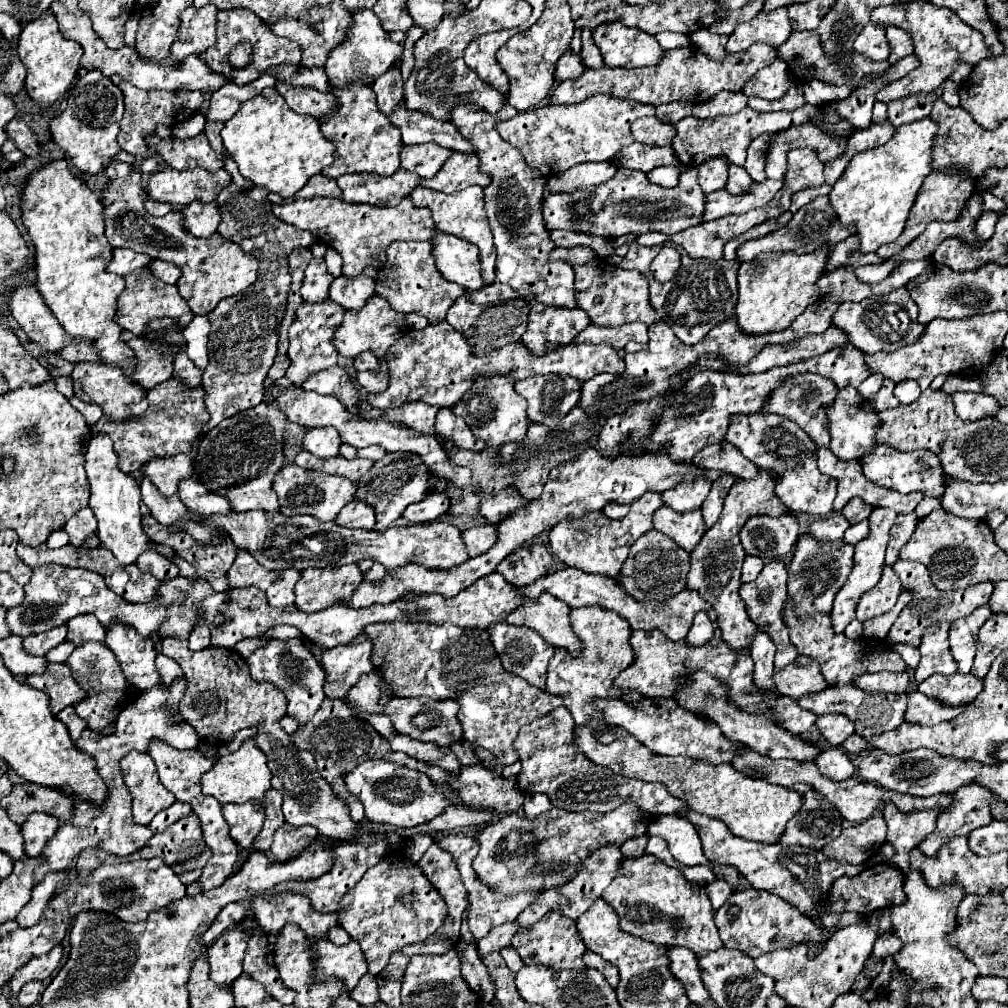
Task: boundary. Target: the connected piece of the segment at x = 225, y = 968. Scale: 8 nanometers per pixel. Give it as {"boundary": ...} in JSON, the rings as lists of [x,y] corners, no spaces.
{"boundary":[[[246,918],[226,930],[208,950],[206,960],[210,964],[210,980],[230,988],[230,984],[242,974],[242,956],[248,940],[256,928],[246,926]]]}

